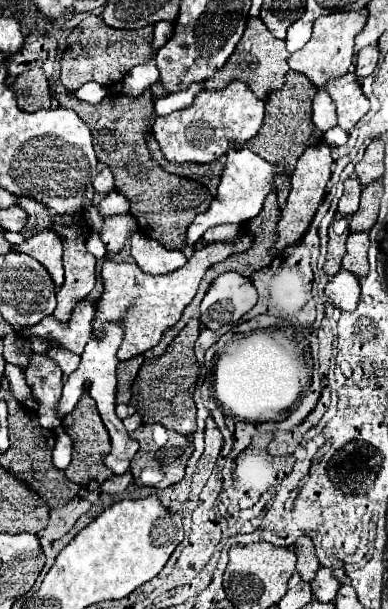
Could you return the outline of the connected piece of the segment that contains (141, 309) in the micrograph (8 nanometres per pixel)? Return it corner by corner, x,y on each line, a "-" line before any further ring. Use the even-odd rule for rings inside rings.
240,233
240,237
234,241
234,245
224,245
218,241
204,245
202,249
194,251
194,255
188,259
188,263
184,267
172,271
170,275
160,275
160,277
146,275
134,263
114,263
112,259
104,261
104,267
102,267
104,293
98,301
98,309
96,309
96,317
94,317
94,331
100,333
102,325
106,321
122,319
124,341
118,349
118,359
130,359
134,355
140,355
140,353
152,349
160,341
164,331
180,319
186,305
194,299
200,279
204,277
206,269
212,267
214,263
224,261
234,251
246,251
250,247
250,243
252,243
252,235

